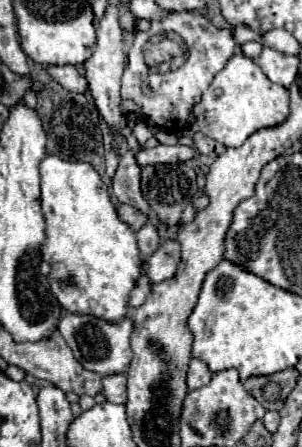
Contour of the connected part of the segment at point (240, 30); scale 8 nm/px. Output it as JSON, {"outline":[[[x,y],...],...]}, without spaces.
{"outline":[[[236,25],[236,27],[234,27],[234,37],[236,37],[236,41],[242,45],[242,43],[246,43],[246,41],[258,41],[258,39],[260,39],[260,33],[256,33],[254,29],[250,29],[250,27],[246,27],[246,25]]]}

